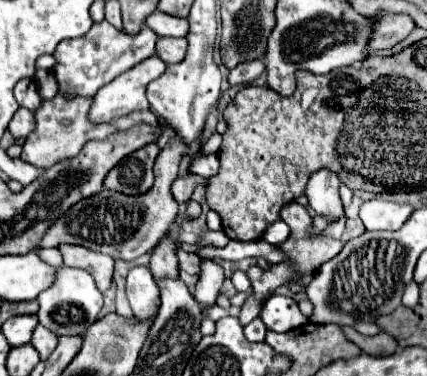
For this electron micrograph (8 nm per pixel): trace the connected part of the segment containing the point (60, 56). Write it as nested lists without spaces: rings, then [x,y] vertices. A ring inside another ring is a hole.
[[[106,20],[98,22],[90,28],[88,34],[82,37],[62,40],[54,52],[58,64],[54,68],[60,92],[70,96],[94,96],[98,88],[108,84],[114,76],[122,74],[124,70],[130,70],[142,58],[150,58],[156,52],[156,40],[158,34],[154,34],[150,28],[142,30],[136,36],[126,36],[124,32],[110,26]]]

